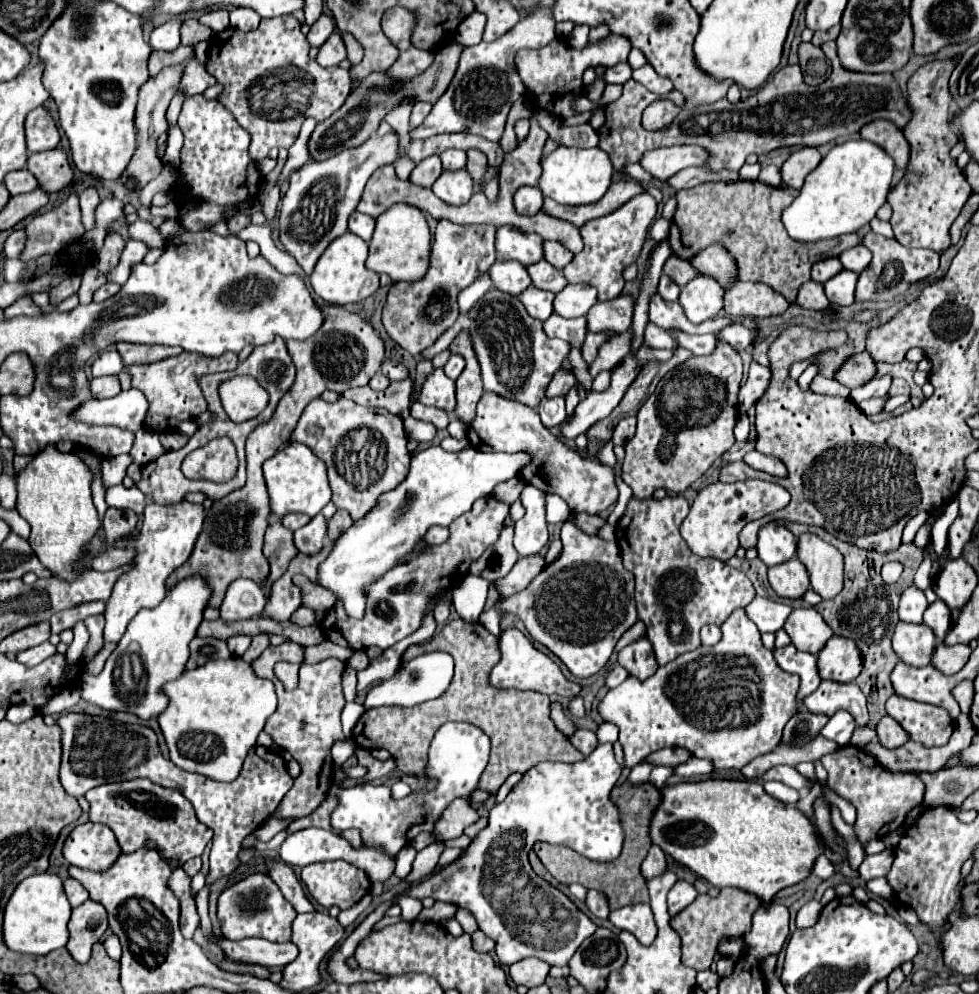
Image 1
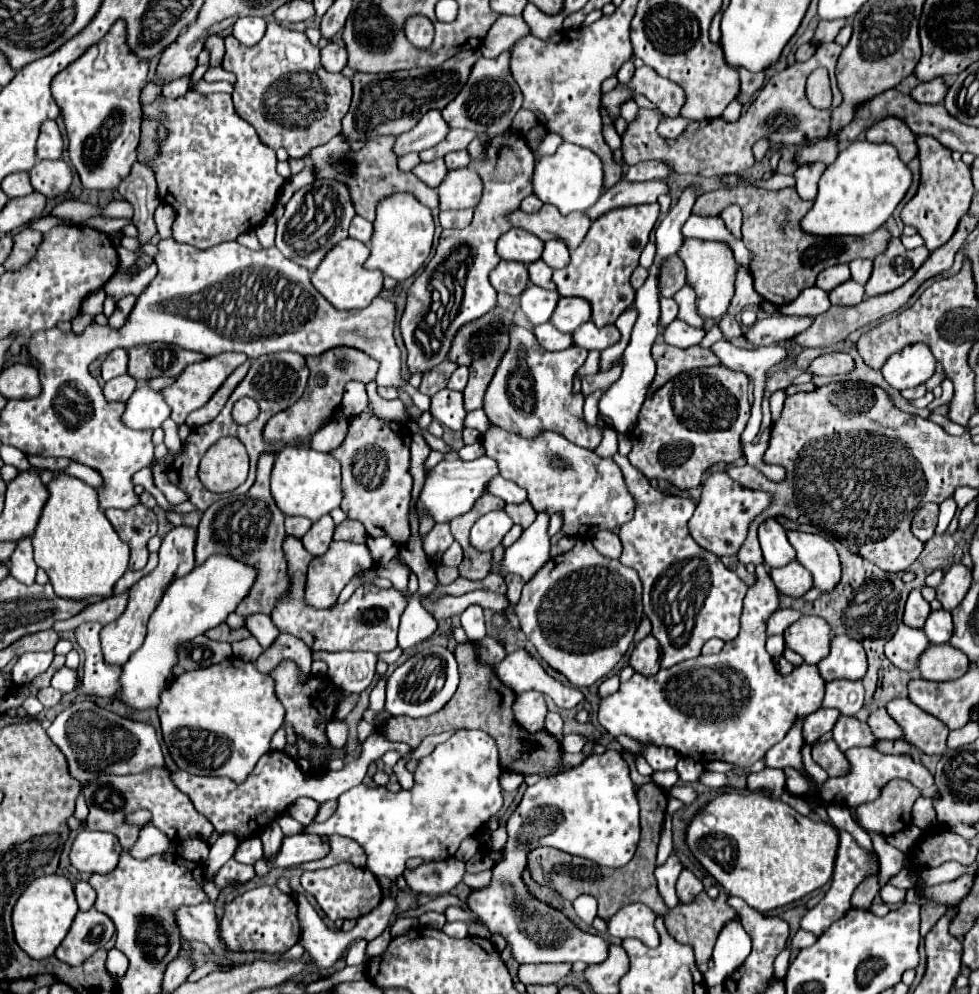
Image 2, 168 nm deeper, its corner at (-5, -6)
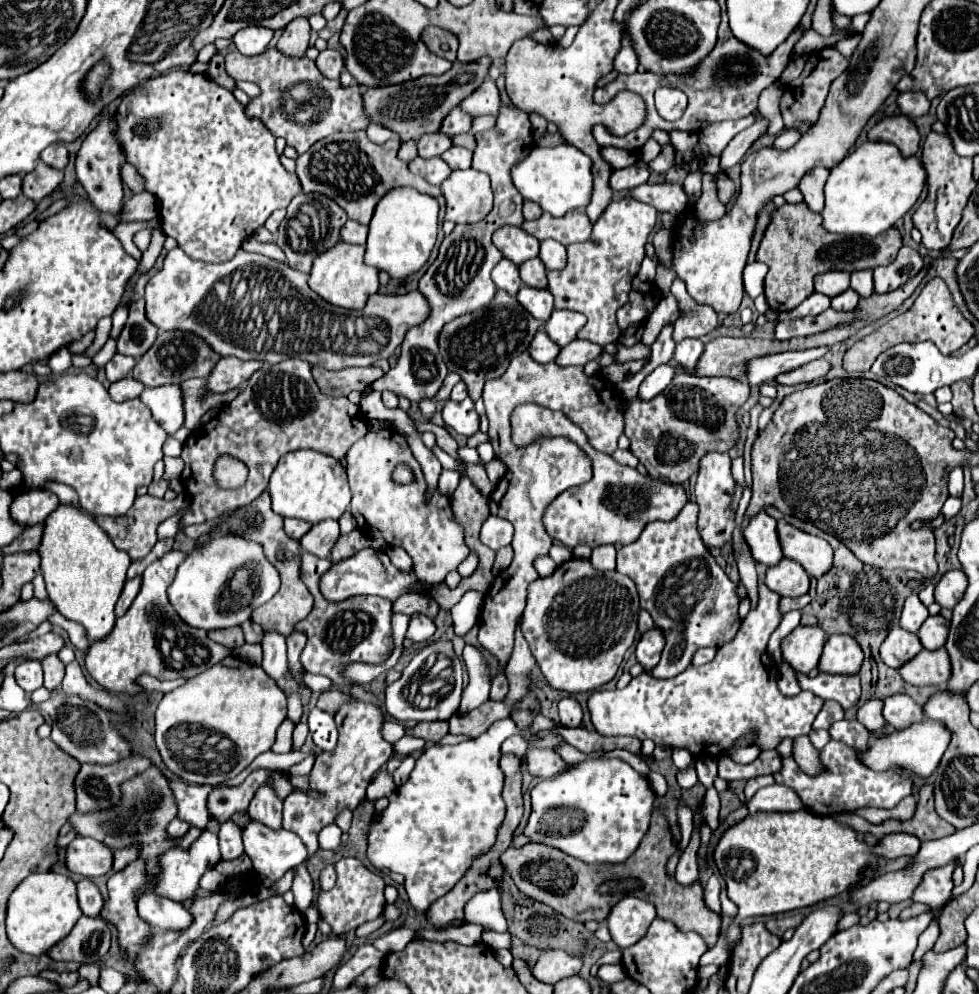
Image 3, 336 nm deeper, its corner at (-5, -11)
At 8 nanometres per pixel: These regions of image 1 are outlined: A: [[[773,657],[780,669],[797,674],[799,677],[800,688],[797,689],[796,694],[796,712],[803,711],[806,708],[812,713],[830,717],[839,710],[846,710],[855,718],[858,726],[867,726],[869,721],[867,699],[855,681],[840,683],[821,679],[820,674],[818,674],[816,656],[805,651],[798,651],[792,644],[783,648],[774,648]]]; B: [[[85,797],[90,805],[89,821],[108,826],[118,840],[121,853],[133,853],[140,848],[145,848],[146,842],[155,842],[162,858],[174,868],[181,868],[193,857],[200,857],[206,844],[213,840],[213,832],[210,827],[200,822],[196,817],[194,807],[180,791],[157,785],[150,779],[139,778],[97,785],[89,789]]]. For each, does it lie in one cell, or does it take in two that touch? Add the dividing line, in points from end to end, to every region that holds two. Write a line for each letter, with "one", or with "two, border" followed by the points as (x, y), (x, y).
A: two, border (822, 679), (817, 687), (802, 701), (805, 707)
B: one

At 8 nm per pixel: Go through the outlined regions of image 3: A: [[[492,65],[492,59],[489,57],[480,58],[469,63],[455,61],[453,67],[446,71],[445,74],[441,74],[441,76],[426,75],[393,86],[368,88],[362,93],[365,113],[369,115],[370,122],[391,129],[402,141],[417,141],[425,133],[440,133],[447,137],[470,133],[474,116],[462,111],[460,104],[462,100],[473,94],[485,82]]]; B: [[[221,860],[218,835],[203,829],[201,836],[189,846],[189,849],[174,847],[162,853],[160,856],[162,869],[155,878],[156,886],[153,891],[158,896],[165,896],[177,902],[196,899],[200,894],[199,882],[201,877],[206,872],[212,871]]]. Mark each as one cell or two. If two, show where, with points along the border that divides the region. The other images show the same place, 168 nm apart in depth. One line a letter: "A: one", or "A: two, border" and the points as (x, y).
A: two, border (459, 105), (441, 121), (440, 132)
B: one

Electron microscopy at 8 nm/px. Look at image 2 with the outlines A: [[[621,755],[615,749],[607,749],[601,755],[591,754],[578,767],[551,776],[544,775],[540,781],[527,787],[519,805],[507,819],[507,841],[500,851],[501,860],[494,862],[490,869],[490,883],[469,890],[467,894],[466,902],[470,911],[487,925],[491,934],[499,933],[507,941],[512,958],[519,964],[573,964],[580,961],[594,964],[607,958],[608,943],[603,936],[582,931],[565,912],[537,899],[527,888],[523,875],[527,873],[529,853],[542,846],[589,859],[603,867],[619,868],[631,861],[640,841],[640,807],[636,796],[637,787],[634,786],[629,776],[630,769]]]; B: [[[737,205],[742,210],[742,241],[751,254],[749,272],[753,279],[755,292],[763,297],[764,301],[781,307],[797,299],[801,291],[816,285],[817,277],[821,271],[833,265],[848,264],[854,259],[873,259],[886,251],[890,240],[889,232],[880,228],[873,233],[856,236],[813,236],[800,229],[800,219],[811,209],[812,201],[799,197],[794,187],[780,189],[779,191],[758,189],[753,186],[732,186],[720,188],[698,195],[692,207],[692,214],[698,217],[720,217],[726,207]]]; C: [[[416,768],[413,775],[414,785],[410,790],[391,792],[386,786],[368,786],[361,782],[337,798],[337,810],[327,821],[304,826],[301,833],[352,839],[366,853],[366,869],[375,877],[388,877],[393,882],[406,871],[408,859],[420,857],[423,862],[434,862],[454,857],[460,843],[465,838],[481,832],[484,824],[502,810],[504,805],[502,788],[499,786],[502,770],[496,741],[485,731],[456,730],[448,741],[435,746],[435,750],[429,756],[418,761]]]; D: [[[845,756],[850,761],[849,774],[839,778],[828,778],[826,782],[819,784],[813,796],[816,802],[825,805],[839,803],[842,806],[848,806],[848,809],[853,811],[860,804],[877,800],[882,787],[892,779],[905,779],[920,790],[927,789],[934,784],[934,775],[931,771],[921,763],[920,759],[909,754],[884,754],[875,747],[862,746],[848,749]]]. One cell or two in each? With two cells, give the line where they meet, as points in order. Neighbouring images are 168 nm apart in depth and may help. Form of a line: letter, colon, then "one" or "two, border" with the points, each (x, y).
A: one
B: one
C: one
D: one

